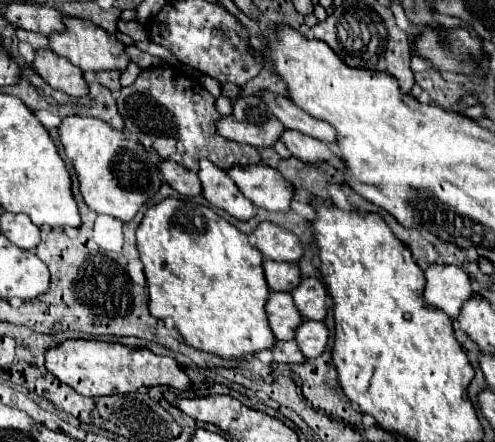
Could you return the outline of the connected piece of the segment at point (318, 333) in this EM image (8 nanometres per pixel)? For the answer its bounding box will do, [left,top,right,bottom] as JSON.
[295,321,327,357]

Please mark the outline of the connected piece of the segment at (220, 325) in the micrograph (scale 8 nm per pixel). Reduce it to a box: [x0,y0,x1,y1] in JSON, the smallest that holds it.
[137,197,275,359]

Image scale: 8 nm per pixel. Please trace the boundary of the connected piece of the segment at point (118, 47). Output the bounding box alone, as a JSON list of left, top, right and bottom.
[47,17,129,71]

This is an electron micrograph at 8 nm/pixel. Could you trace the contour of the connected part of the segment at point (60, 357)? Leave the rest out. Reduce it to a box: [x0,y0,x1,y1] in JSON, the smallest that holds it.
[45,339,191,397]

